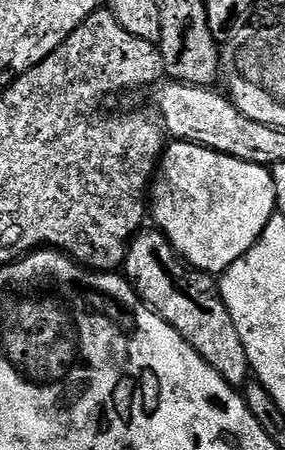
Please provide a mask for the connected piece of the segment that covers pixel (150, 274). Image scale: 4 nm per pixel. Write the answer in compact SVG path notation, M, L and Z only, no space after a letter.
M140 232L127 250L127 280L134 284L141 300L157 316L165 319L165 323L169 323L169 327L173 327L173 331L177 331L177 335L181 335L181 339L185 339L185 343L189 343L189 347L193 347L193 351L197 351L197 355L201 355L225 383L242 390L252 380L251 364L249 355L245 355L245 343L241 343L241 335L237 335L233 315L229 315L229 307L223 302L218 280L187 264L165 234L147 232Z

